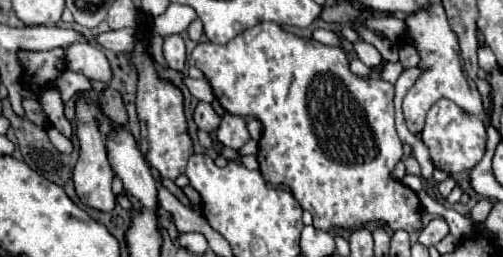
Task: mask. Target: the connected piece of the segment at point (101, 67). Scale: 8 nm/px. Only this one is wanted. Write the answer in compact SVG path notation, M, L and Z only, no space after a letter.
M76 41L64 47L64 67L74 73L82 73L94 81L108 83L112 79L106 55L88 41Z

